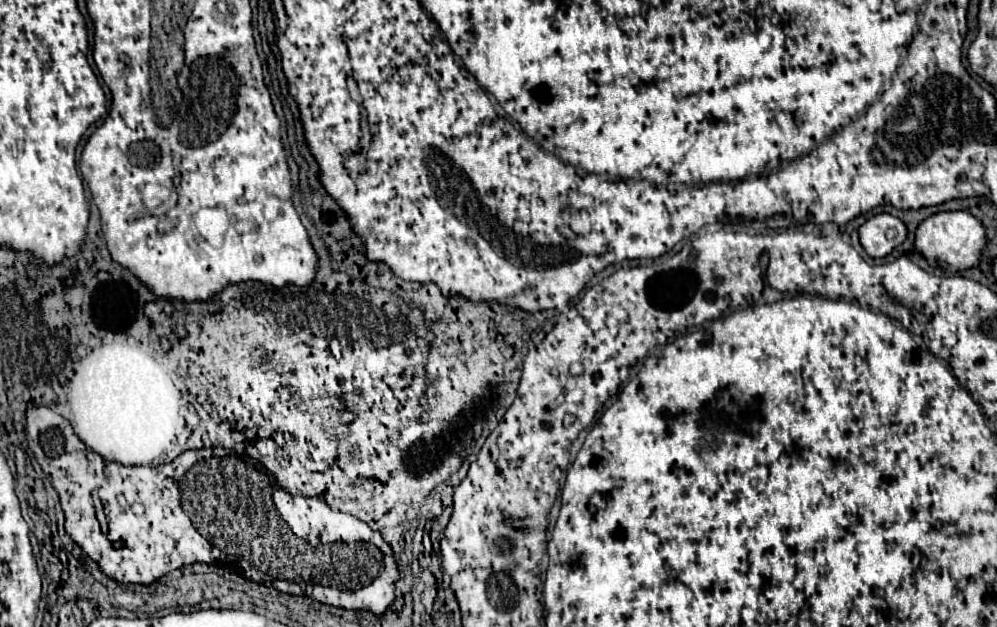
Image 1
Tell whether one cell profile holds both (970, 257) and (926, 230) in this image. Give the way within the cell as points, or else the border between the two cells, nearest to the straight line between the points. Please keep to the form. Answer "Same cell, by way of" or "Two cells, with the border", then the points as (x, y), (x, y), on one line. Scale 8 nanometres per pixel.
Same cell, by way of (962, 261)

